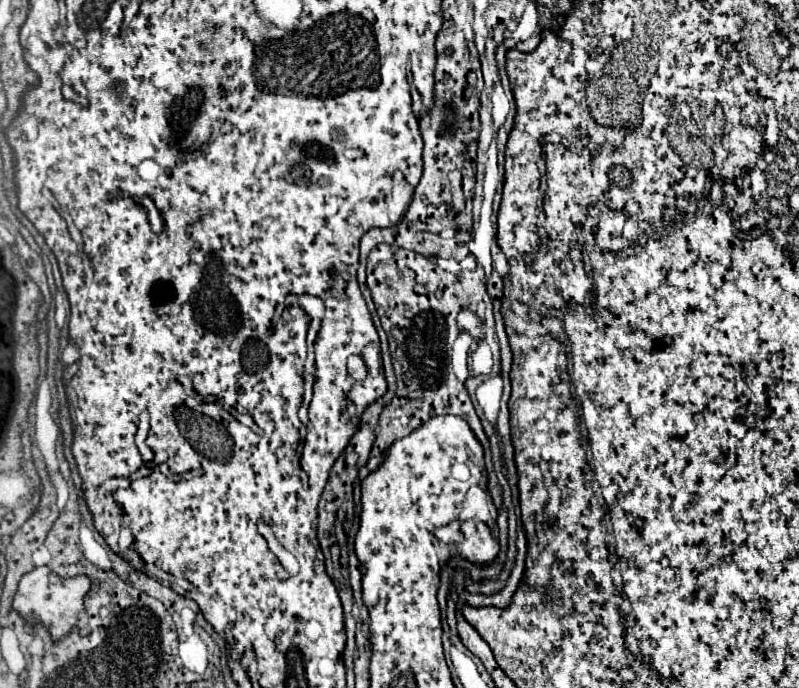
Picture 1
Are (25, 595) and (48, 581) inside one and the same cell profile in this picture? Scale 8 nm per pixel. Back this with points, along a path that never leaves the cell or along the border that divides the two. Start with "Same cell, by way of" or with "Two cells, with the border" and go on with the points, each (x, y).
Same cell, by way of (36, 589)

